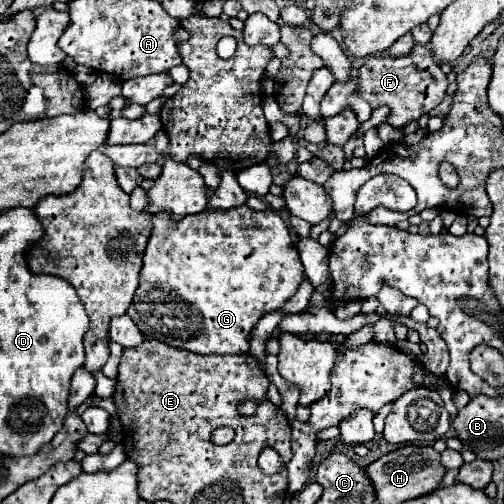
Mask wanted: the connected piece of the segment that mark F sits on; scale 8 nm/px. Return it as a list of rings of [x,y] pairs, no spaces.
[[[414,45],[414,49],[400,59],[382,57],[382,55],[368,57],[366,63],[358,69],[356,97],[368,101],[372,109],[378,109],[382,105],[390,107],[390,115],[386,123],[396,129],[402,129],[410,121],[420,119],[424,113],[434,109],[444,99],[446,89],[448,89],[446,75],[442,73],[440,65],[432,61],[428,49],[430,49],[428,45],[426,47]]]

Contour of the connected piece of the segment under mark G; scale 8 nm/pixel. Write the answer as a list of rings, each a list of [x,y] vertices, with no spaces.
[[[246,205],[216,213],[198,213],[174,221],[170,213],[158,213],[152,221],[152,237],[144,251],[144,267],[128,317],[136,323],[146,339],[162,341],[170,347],[202,355],[248,353],[248,333],[256,321],[280,309],[304,279],[300,255],[292,245],[290,231],[282,217],[272,209],[252,211]]]

